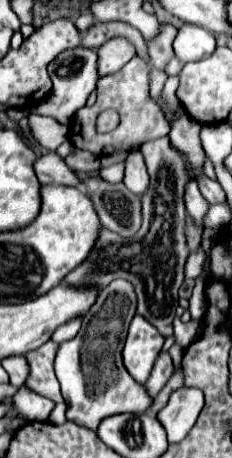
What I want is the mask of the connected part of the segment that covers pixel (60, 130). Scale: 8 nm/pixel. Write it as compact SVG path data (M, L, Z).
M29 114L29 128L33 138L51 152L55 152L67 140L69 134L69 128L63 128L63 124L39 114Z

